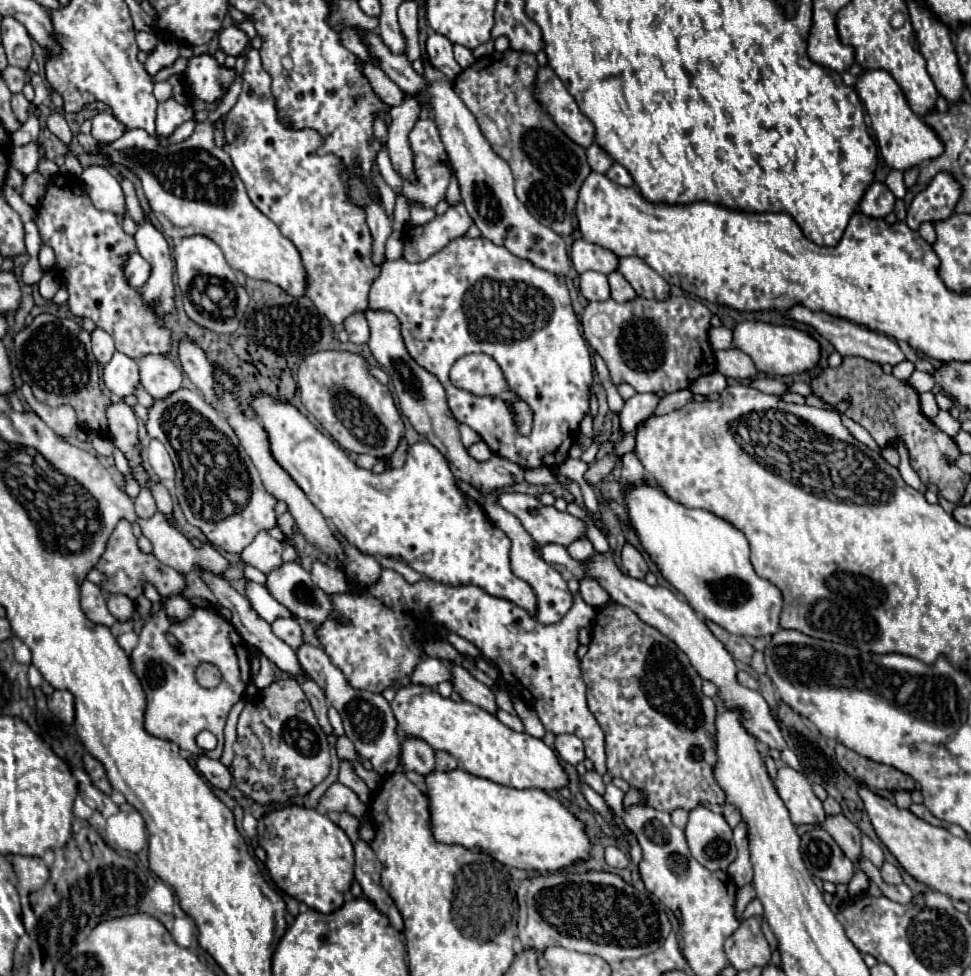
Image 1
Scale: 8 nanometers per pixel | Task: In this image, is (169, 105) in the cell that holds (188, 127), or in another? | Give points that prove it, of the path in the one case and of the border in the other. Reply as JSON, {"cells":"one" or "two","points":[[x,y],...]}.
{"cells":"two","points":[[159,137],[170,137],[182,124],[184,124],[184,122],[193,119]]}

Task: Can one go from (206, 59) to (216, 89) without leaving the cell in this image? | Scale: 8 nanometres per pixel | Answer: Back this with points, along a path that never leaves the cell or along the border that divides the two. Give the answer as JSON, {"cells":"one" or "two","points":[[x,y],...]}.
{"cells":"one","points":[[210,75]]}

